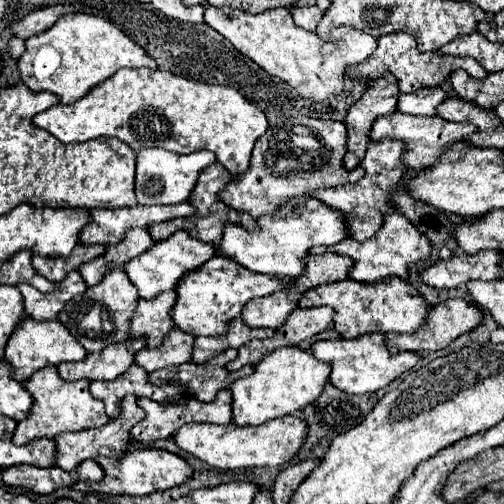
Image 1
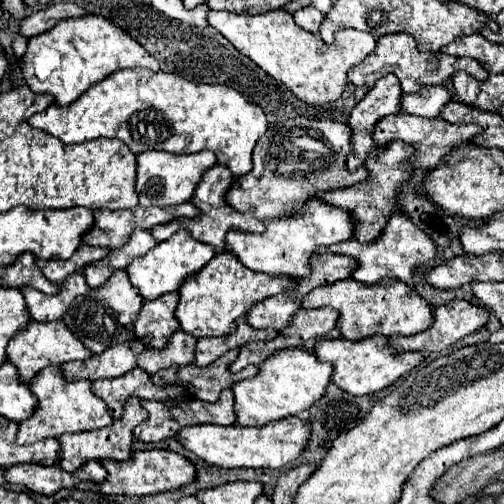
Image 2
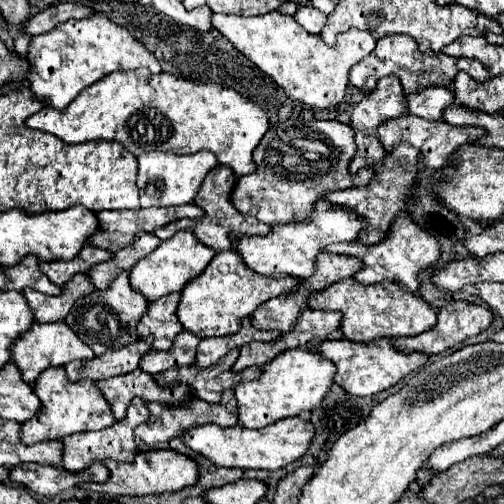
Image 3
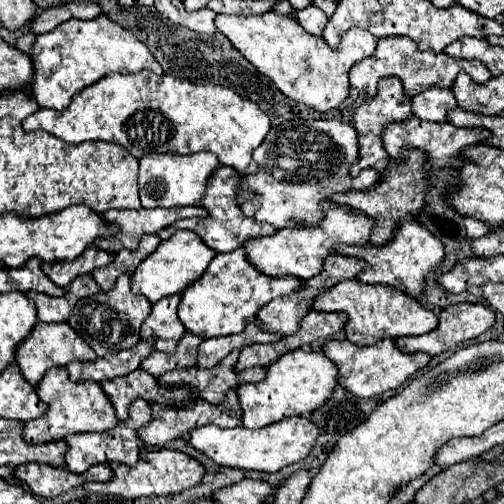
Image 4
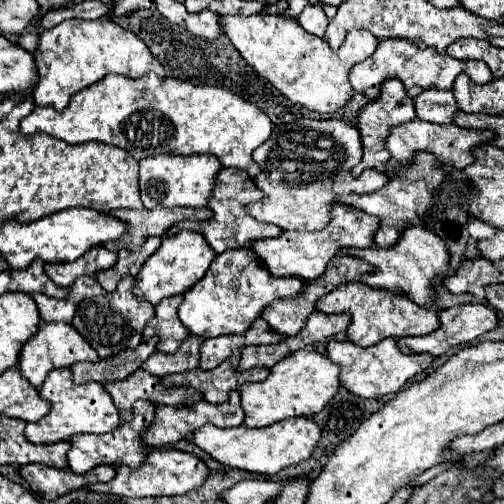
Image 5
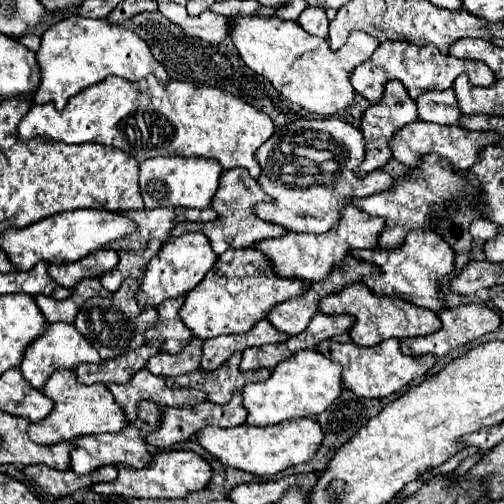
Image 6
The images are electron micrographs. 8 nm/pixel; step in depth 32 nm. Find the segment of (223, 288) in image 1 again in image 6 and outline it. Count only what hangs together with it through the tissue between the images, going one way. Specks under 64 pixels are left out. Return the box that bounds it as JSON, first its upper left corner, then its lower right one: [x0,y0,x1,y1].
[180,248,312,340]

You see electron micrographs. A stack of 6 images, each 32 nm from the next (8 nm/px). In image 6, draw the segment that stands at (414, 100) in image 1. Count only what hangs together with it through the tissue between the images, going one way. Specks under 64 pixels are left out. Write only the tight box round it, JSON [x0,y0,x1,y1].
[418,88,462,124]

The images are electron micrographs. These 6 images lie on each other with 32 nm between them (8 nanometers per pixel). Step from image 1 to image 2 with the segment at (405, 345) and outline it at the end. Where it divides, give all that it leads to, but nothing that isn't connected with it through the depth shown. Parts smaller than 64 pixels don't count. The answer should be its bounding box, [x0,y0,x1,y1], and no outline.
[388,300,490,354]

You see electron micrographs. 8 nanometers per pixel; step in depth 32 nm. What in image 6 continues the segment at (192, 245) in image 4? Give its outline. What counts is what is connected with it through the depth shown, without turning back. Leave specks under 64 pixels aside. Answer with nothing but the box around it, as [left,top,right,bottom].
[138,232,218,308]

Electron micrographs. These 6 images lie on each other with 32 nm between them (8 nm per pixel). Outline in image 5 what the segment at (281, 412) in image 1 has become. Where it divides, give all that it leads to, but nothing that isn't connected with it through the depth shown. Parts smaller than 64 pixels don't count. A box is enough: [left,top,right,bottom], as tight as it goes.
[240,350,340,428]

